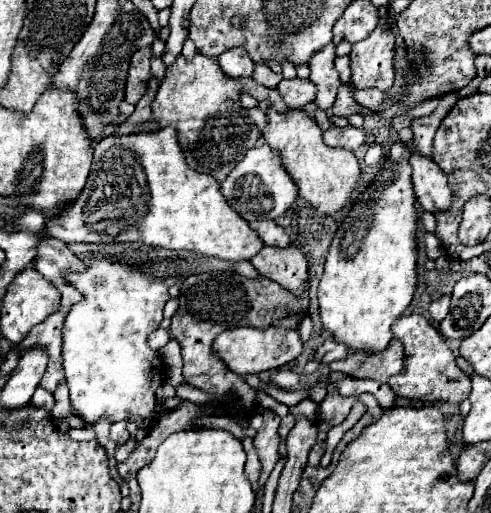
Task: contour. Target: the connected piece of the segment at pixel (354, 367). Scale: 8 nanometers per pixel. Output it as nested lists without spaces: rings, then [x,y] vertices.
[[[398,340],[388,346],[388,352],[380,352],[380,356],[348,356],[346,360],[338,360],[330,364],[330,370],[348,374],[352,378],[374,378],[378,382],[388,382],[390,376],[400,374],[404,364],[402,344]]]

